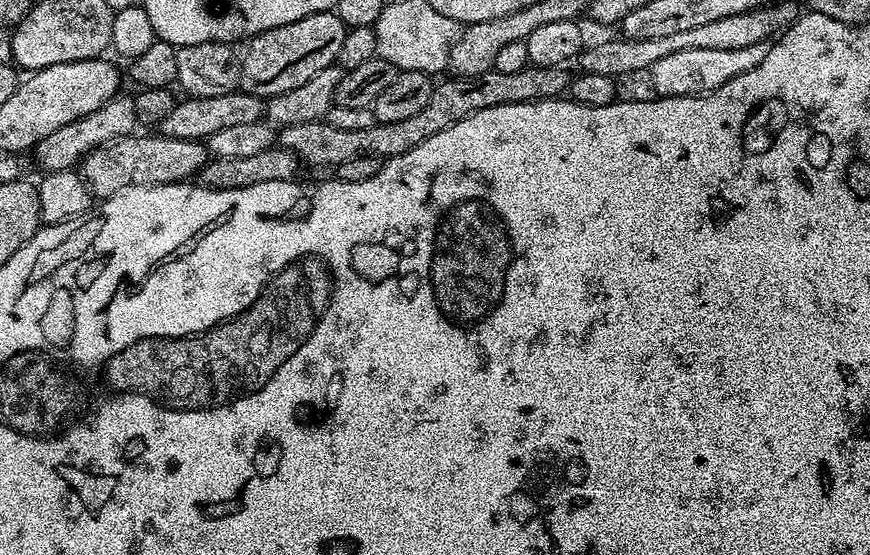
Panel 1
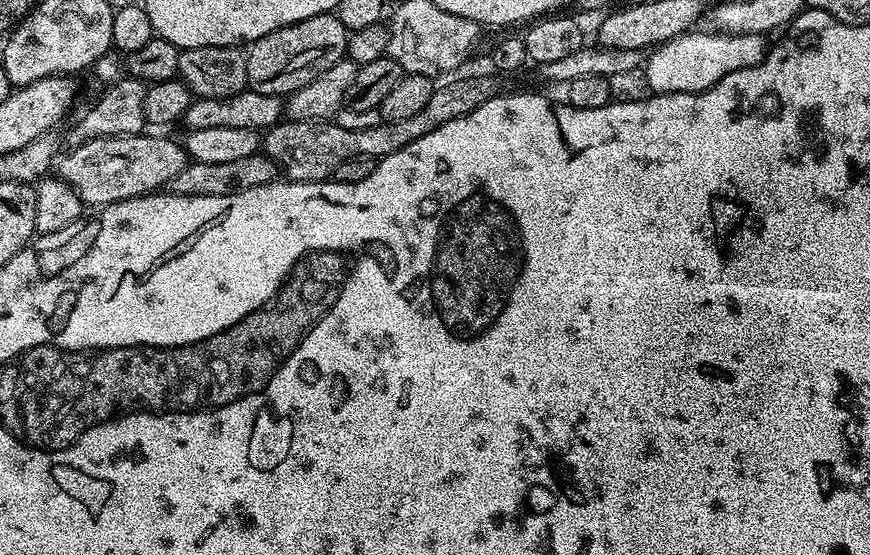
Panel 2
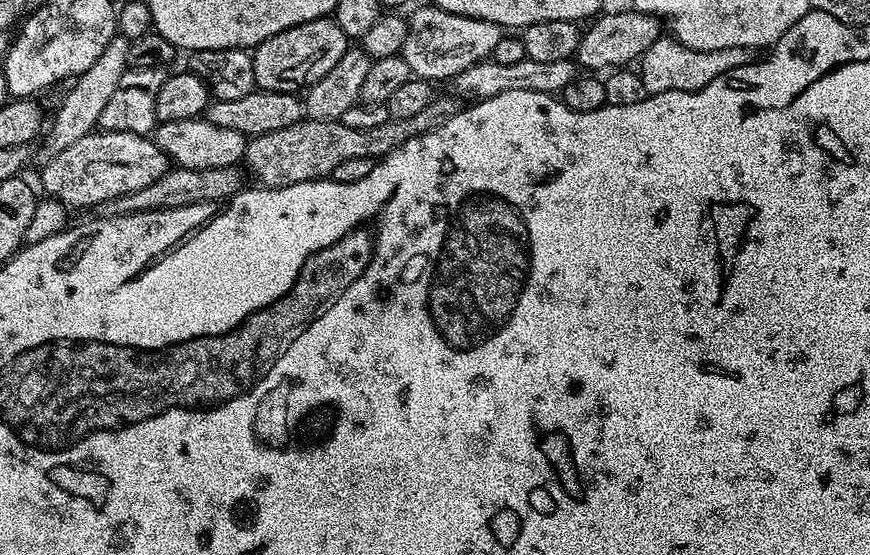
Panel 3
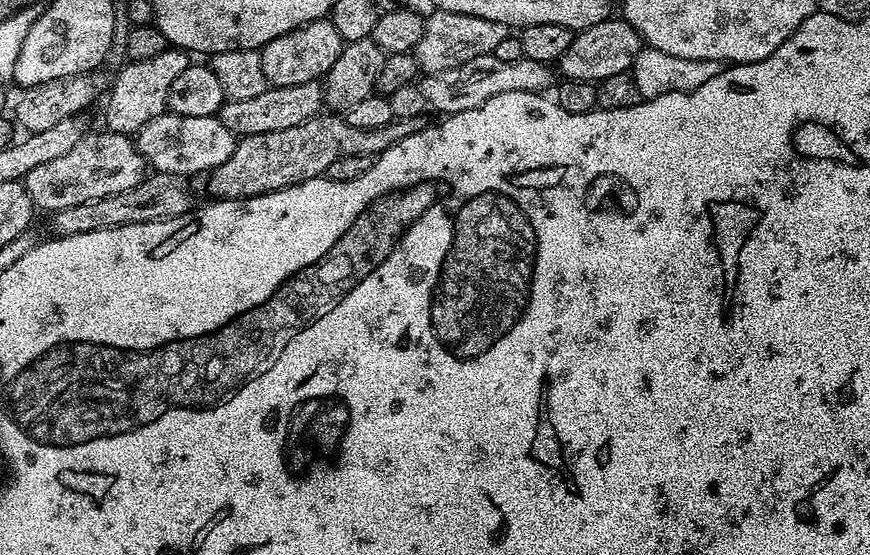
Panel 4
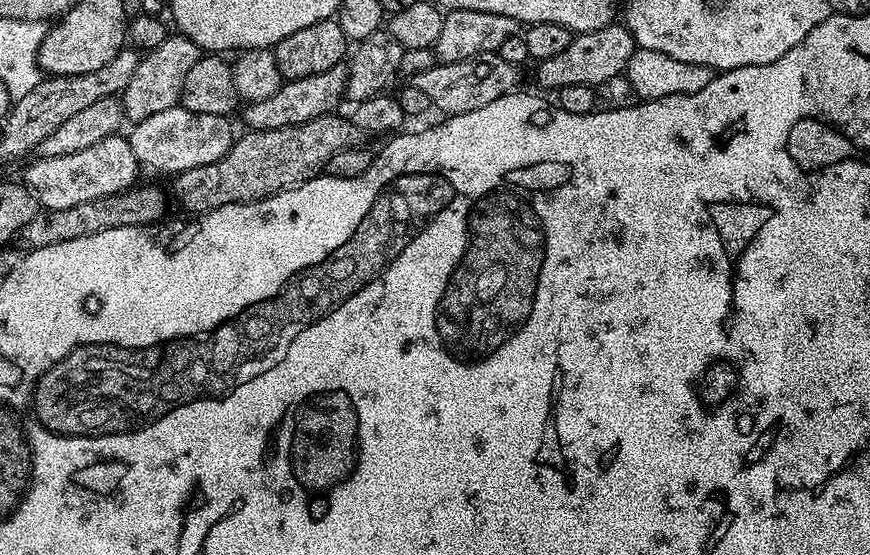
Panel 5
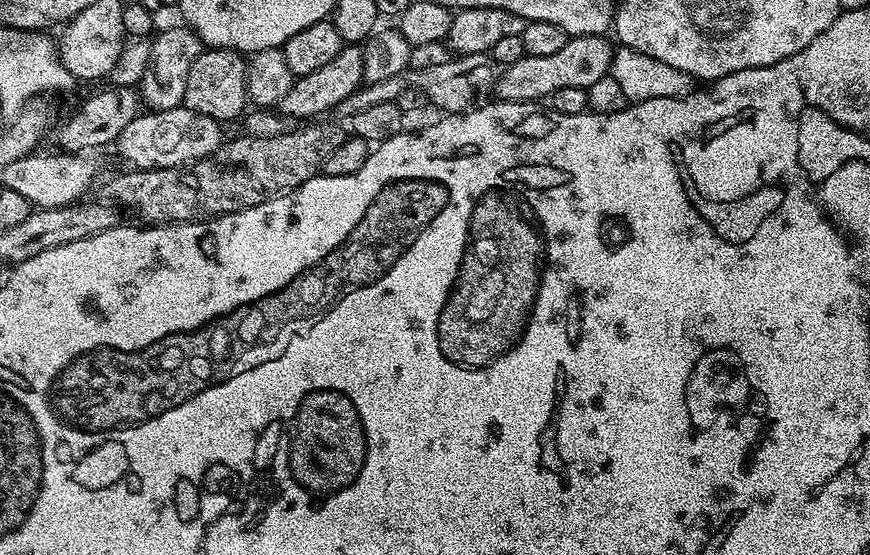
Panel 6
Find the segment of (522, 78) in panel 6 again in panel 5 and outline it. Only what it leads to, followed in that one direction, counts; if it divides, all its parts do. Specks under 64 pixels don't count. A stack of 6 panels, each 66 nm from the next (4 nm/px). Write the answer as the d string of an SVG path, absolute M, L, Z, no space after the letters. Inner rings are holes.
M623 23L607 24L602 30L590 30L573 35L570 46L554 58L546 58L535 65L536 80L544 88L555 90L562 86L593 86L606 78L621 75L627 69L634 51L634 41Z

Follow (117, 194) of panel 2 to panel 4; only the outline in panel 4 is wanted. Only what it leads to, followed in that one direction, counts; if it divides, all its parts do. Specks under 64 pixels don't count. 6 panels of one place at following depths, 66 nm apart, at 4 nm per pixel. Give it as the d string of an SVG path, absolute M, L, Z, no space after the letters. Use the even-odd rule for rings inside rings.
M89 131L74 150L62 154L62 158L53 158L51 162L37 166L24 176L24 189L37 209L45 208L48 214L66 210L66 206L79 206L81 202L94 202L98 198L122 194L122 190L130 190L144 180L146 161L136 149L133 137L123 132L103 131Z

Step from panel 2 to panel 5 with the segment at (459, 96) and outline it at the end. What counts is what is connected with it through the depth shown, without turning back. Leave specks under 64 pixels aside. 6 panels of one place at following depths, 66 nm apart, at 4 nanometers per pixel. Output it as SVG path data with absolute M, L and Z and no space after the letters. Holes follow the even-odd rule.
M329 114L319 116L310 122L302 122L298 126L286 126L278 130L262 130L261 132L245 131L245 136L237 135L233 139L230 150L218 158L218 162L210 162L210 166L194 166L194 170L175 173L172 184L171 199L181 204L188 214L203 214L210 210L218 210L231 204L249 204L255 200L265 200L279 192L297 188L324 172L326 162L338 154L338 150L359 148L365 143L366 137L358 126L352 124L347 115Z

